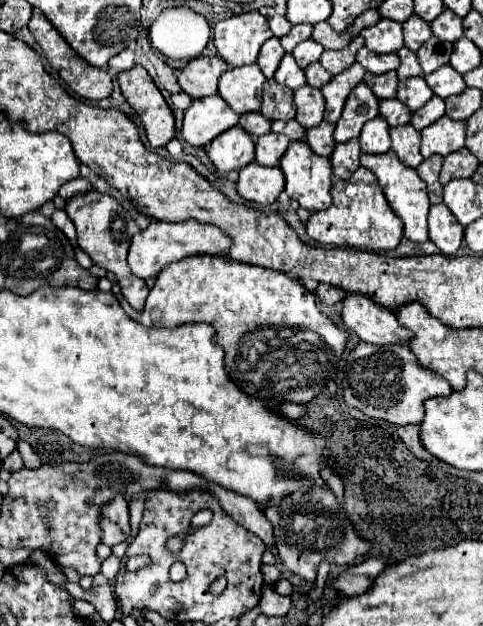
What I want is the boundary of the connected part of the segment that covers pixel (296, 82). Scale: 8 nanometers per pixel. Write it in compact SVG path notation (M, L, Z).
M289 53L281 59L279 69L277 69L277 73L275 73L273 79L279 81L281 85L289 87L289 89L297 89L297 87L301 87L301 85L307 83L303 69L297 65L297 61L293 59L293 55L289 55Z

